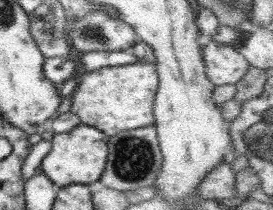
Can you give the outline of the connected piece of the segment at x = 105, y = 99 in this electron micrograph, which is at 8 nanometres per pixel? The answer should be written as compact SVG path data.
M154 64L102 67L97 71L81 72L76 78L78 85L70 97L70 111L78 115L81 124L98 129L108 137L130 129L154 126L153 106L159 85Z

